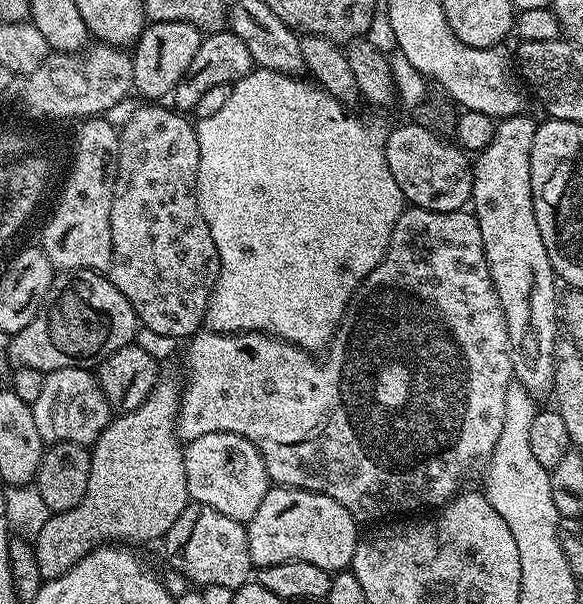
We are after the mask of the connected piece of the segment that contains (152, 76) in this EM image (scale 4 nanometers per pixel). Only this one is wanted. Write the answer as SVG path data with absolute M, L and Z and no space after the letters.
M152 22L144 25L143 34L133 47L131 63L135 71L133 90L143 100L163 100L174 91L175 86L189 72L189 64L193 64L193 56L197 56L197 48L201 48L204 35L193 24L184 22Z

